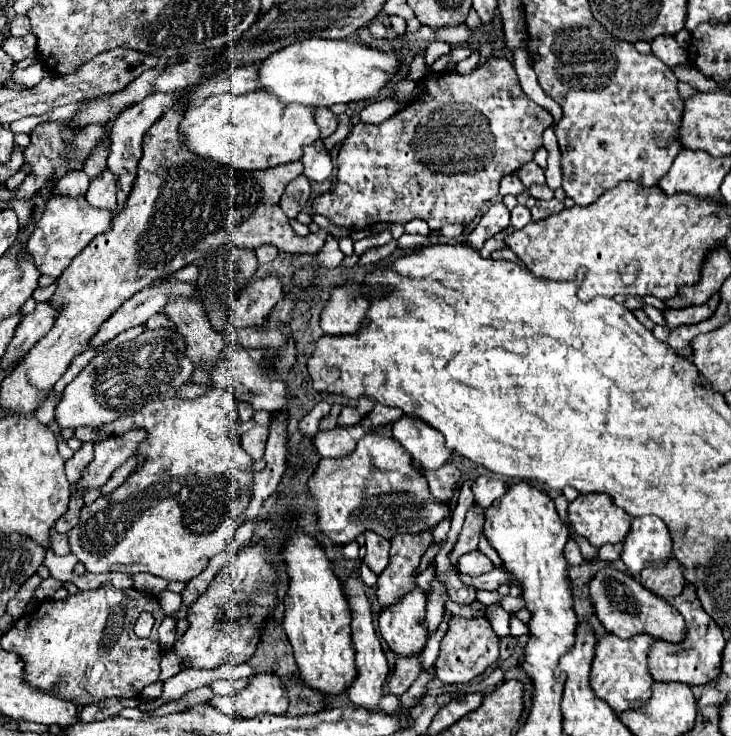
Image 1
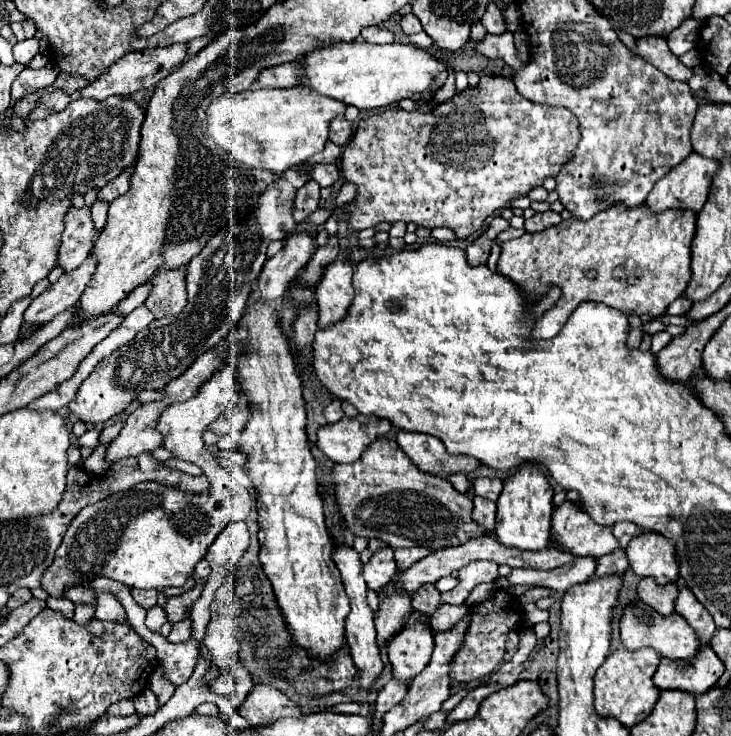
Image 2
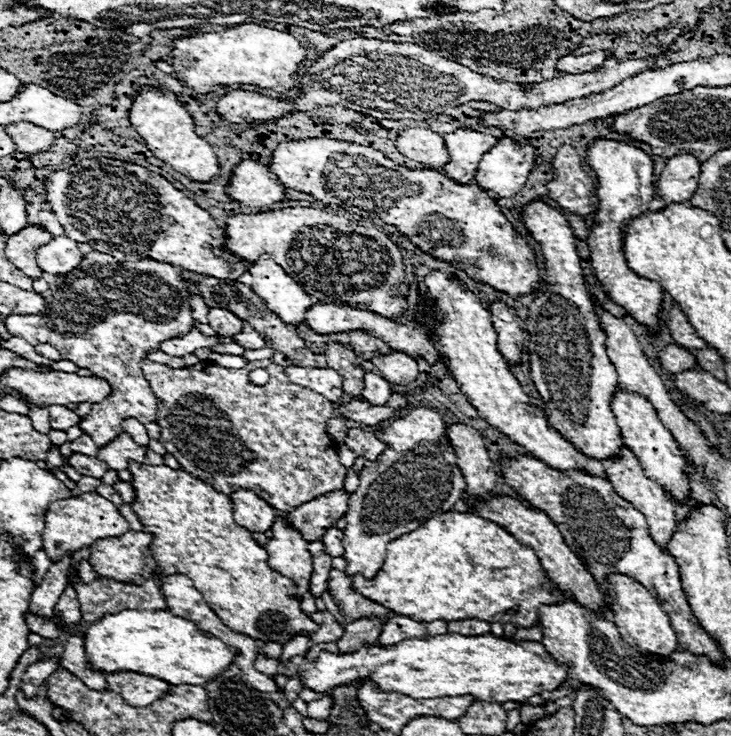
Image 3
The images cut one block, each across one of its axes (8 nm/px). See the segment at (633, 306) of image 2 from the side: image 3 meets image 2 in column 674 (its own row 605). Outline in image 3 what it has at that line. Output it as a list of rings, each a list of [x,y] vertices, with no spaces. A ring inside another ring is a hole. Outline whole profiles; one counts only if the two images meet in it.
[[[130,462],[128,470],[132,474],[130,482],[136,492],[136,498],[132,502],[134,512],[142,518],[144,532],[156,536],[156,540],[152,540],[150,544],[150,550],[158,568],[166,574],[186,574],[228,628],[254,640],[276,640],[280,644],[286,644],[294,634],[310,634],[318,630],[318,624],[312,622],[308,614],[300,610],[300,602],[292,598],[296,584],[290,578],[270,570],[266,564],[266,548],[258,546],[246,528],[234,524],[232,500],[226,494],[214,490],[212,486],[190,476],[184,470],[174,470],[164,464],[148,466]]]

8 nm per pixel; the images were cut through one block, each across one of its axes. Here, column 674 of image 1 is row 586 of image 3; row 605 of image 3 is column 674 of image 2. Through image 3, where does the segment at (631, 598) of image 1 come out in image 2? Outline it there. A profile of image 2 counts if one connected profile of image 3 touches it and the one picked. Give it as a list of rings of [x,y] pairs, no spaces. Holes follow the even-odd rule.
[[[638,600],[632,602],[632,604],[626,604],[622,608],[622,616],[620,616],[620,638],[622,638],[622,644],[628,650],[640,650],[640,648],[650,646],[660,656],[672,658],[672,660],[690,660],[690,658],[696,656],[696,652],[700,648],[696,632],[690,628],[690,624],[680,614],[662,616],[654,608],[650,608],[648,604],[640,604]]]

